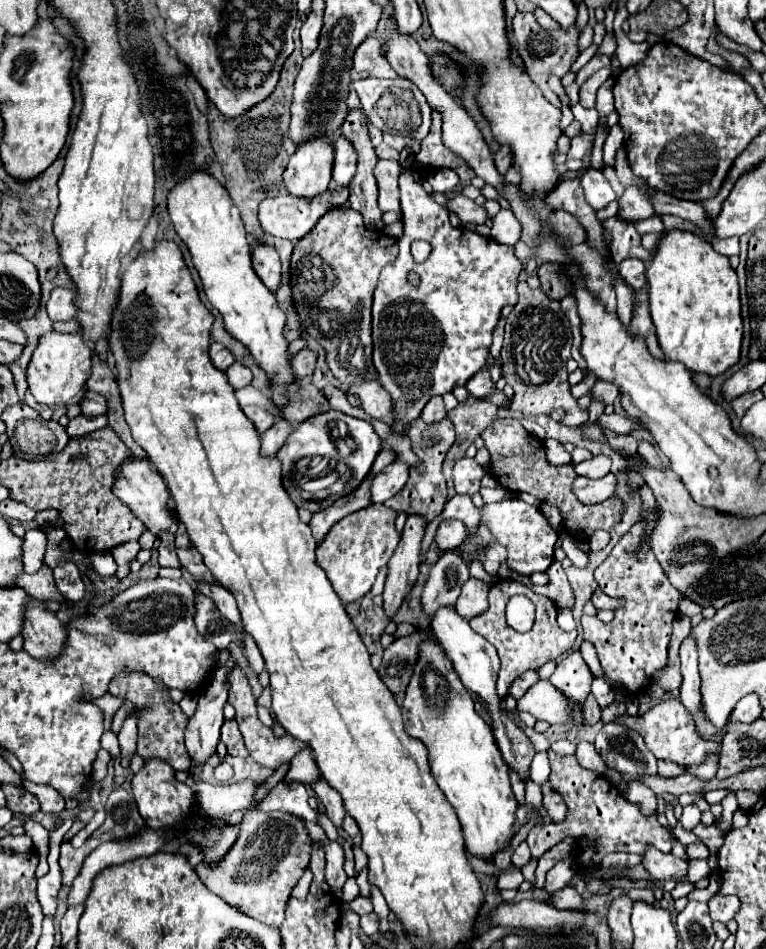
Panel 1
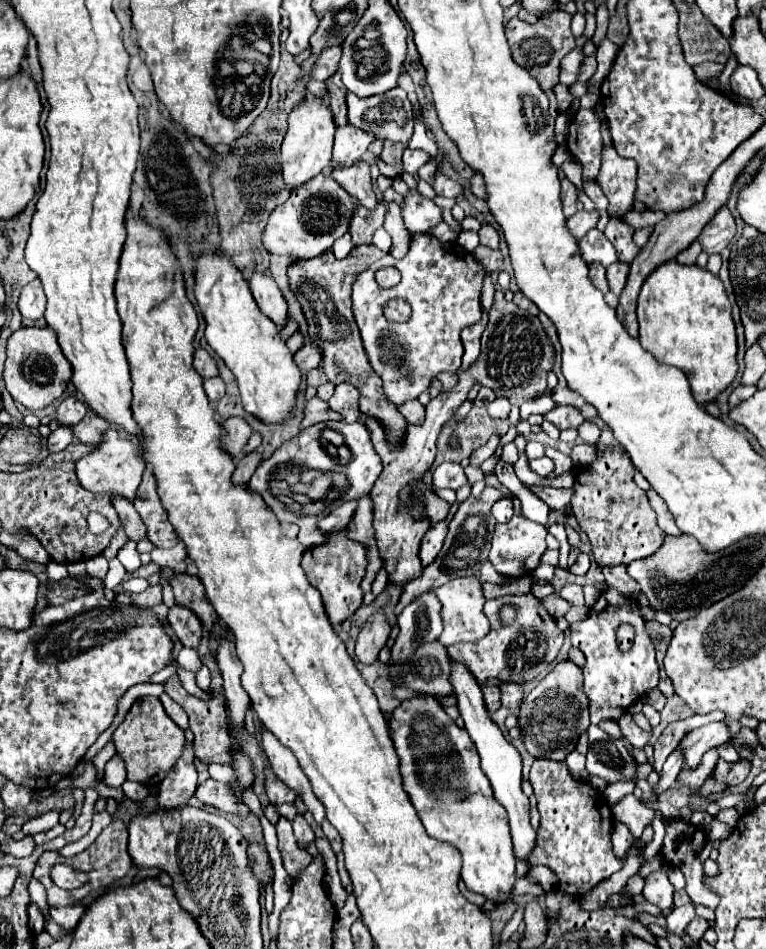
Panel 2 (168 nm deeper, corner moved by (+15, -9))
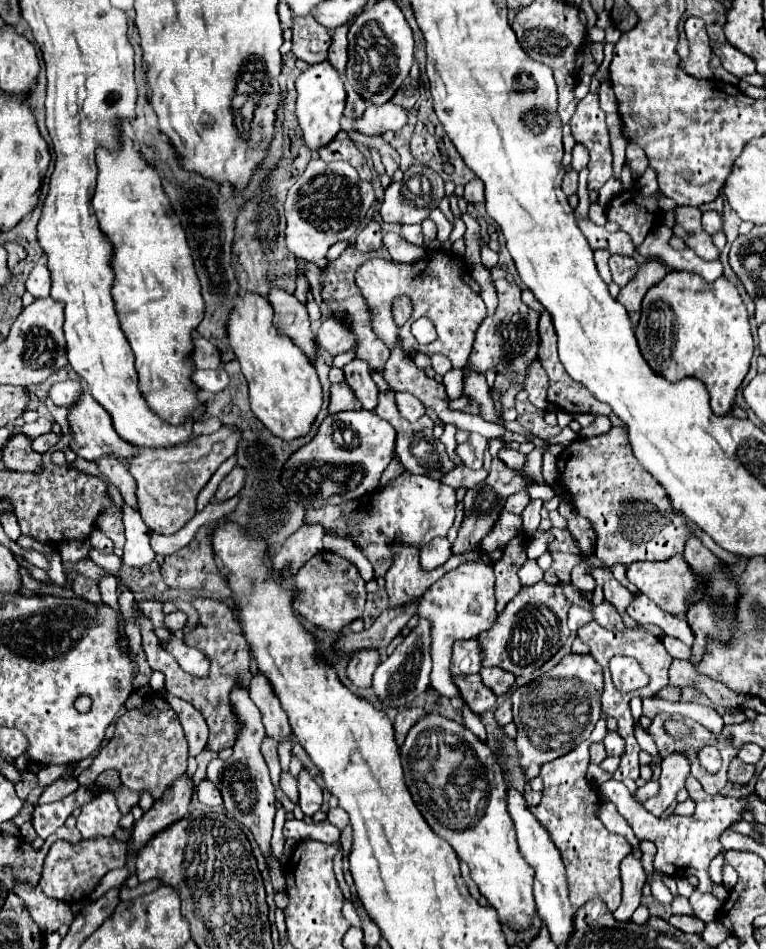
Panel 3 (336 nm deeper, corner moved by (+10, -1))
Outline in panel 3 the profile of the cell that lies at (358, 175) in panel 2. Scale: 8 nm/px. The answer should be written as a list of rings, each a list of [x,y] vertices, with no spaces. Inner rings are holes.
[[[340,131],[326,147],[318,149],[318,155],[324,159],[324,161],[332,161],[332,159],[340,159],[340,161],[346,161],[350,163],[360,179],[372,179],[372,173],[366,165],[366,159],[364,159],[364,153],[356,147],[356,143],[348,137],[346,131]]]

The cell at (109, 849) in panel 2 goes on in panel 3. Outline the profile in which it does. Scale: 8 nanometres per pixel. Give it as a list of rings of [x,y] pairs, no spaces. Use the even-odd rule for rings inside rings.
[[[94,837],[80,841],[76,845],[70,845],[68,841],[56,841],[46,857],[40,887],[52,899],[70,905],[80,903],[96,889],[96,885],[108,871],[126,865],[126,855],[128,855],[128,845],[114,837]]]

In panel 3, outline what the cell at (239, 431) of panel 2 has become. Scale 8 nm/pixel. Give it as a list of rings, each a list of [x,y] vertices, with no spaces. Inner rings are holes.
[[[220,427],[212,435],[198,435],[182,447],[168,449],[138,449],[128,459],[128,471],[136,479],[138,511],[144,523],[160,535],[172,535],[182,529],[196,513],[196,497],[210,481],[218,465],[222,465],[230,455],[234,455],[234,443],[238,435],[230,427]]]

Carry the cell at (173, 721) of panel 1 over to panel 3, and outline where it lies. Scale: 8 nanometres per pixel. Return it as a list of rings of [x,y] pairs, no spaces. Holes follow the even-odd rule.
[[[158,693],[146,699],[146,709],[150,711],[150,715],[140,711],[126,711],[122,719],[118,719],[114,737],[104,745],[92,765],[82,771],[80,777],[76,777],[82,787],[94,785],[96,777],[102,771],[118,769],[122,785],[130,787],[132,791],[148,791],[154,801],[160,801],[164,791],[170,789],[174,781],[178,781],[186,773],[188,743],[182,725],[178,723],[176,711]]]

